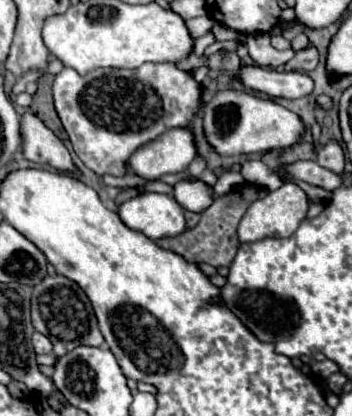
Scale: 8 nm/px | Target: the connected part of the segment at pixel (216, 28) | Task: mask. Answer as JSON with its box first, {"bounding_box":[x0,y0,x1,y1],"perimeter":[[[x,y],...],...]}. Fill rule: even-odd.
{"bounding_box":[211,22,247,44],"perimeter":[[[219,22],[214,23],[211,31],[214,34],[217,41],[237,39],[241,43],[243,42],[244,44],[247,43],[247,36],[244,35],[244,38],[243,38],[243,36],[240,33],[235,32],[230,28],[227,28],[227,26],[223,26],[223,24],[219,24]]]}

